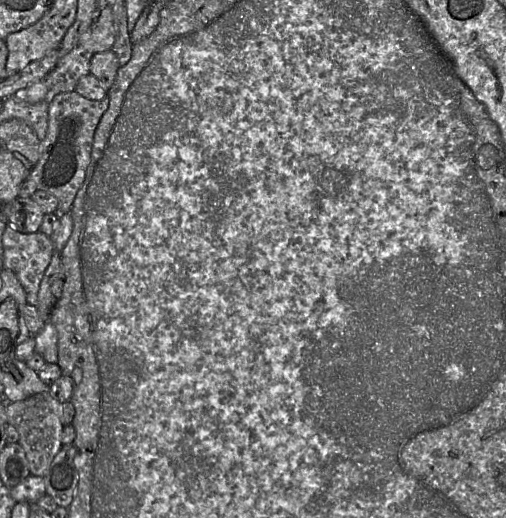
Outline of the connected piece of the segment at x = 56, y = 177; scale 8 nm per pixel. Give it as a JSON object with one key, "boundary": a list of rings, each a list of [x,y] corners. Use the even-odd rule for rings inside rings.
{"boundary":[[[76,91],[60,93],[50,99],[47,134],[40,141],[39,159],[27,179],[34,181],[37,189],[49,192],[58,199],[59,213],[71,212],[90,163],[96,128],[108,106],[108,96],[102,100],[90,100]]]}

